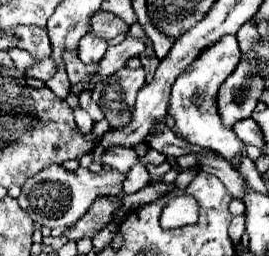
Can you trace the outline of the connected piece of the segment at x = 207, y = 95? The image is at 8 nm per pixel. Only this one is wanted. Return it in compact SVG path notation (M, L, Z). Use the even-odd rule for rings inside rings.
M224 35L224 39L218 39L218 43L206 47L206 51L202 51L202 55L198 55L198 59L194 59L194 63L182 75L178 75L178 79L172 85L172 95L168 105L168 113L174 117L176 127L186 141L204 149L212 149L216 155L224 157L232 165L240 165L244 143L236 137L232 129L222 127L216 95L222 81L238 65L238 59L240 59L240 49L236 37Z

